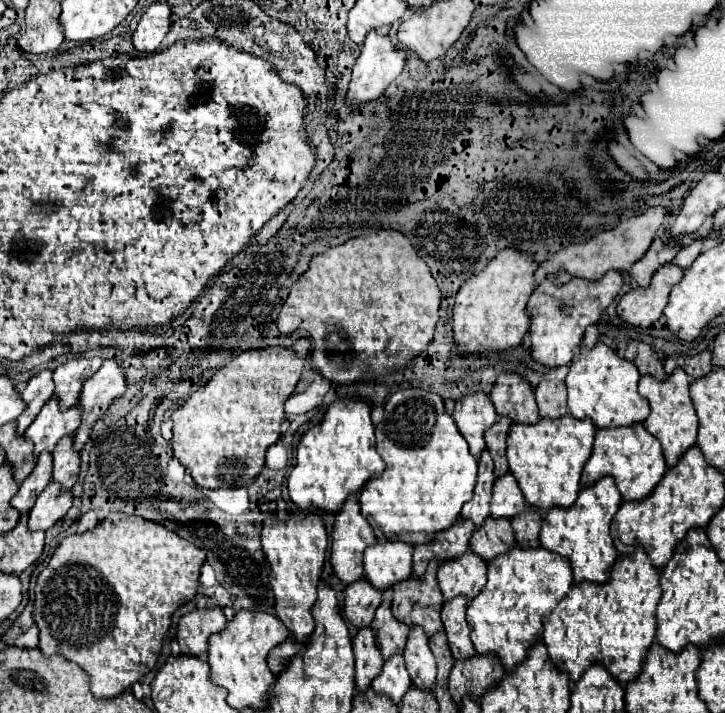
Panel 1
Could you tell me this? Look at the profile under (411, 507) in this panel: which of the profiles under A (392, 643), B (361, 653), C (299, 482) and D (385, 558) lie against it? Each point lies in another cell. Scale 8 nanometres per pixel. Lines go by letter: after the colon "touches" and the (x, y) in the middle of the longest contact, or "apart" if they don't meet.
A: apart
B: apart
C: touches (381, 459)
D: touches (396, 540)

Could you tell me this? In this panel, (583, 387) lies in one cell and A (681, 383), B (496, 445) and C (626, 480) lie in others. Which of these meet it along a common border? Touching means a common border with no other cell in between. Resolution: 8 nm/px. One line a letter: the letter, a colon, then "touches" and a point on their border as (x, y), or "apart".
A: touches (643, 398)
B: apart
C: touches (619, 427)

